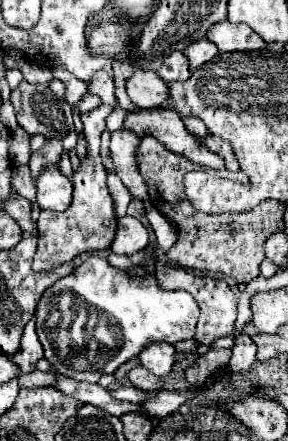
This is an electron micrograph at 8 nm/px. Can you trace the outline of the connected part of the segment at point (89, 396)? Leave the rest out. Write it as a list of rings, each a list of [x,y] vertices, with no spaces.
[[[58,377],[54,387],[58,387],[62,393],[72,395],[74,399],[78,399],[82,403],[96,405],[98,409],[104,409],[104,411],[108,411],[116,417],[126,413],[126,411],[132,411],[132,409],[140,411],[140,405],[136,405],[136,403],[112,399],[110,389],[106,389],[98,383],[80,383],[80,381],[74,381],[74,379],[68,379],[68,377]]]

